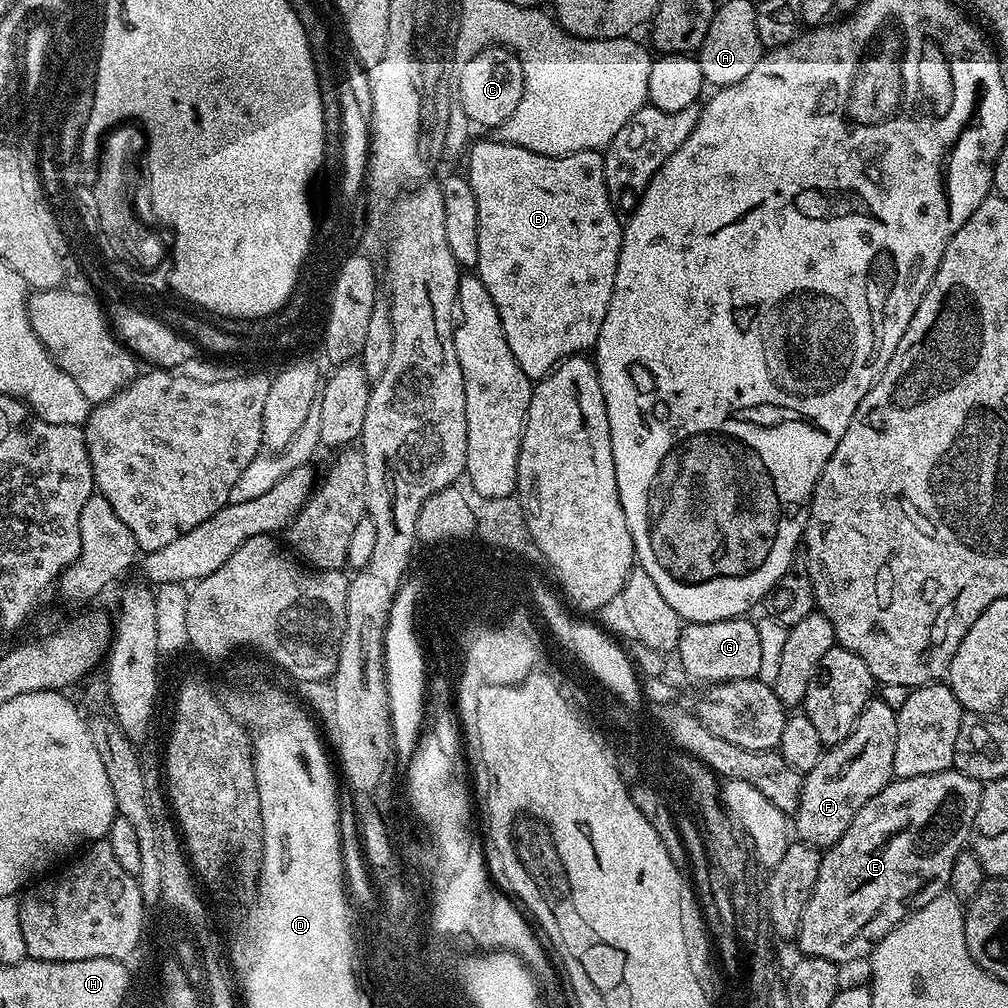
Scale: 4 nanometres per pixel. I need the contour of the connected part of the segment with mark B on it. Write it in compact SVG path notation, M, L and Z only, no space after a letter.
M493 138L480 140L469 150L466 175L470 182L470 190L474 190L474 202L478 202L478 262L474 269L475 275L480 277L486 290L490 290L494 306L498 306L498 318L502 318L502 330L506 334L506 342L510 342L510 354L514 354L514 362L522 366L522 374L526 374L529 380L539 382L568 357L595 349L602 322L606 322L606 310L614 294L614 278L618 270L624 230L621 217L612 207L606 190L604 157L599 151L575 152L569 156L543 156L530 150L522 150L522 146L506 144L499 138Z

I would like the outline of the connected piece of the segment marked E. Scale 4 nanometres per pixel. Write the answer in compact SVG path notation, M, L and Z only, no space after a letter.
M949 770L938 774L926 774L918 778L893 779L881 792L874 794L874 798L870 798L870 802L866 802L866 806L862 806L862 810L858 810L858 814L854 814L854 822L850 822L846 834L842 834L839 842L833 844L821 855L820 865L818 866L818 882L814 882L810 902L806 902L802 922L796 932L795 943L800 944L801 953L804 956L826 958L830 962L841 966L847 966L851 960L860 960L863 956L864 959L871 957L872 951L876 948L876 943L882 938L886 938L886 934L890 934L890 930L897 928L907 918L908 913L916 912L922 906L926 906L926 902L934 902L934 898L941 896L948 888L950 866L954 862L954 858L969 843L974 814L978 814L981 791L981 781L971 780L966 774Z

